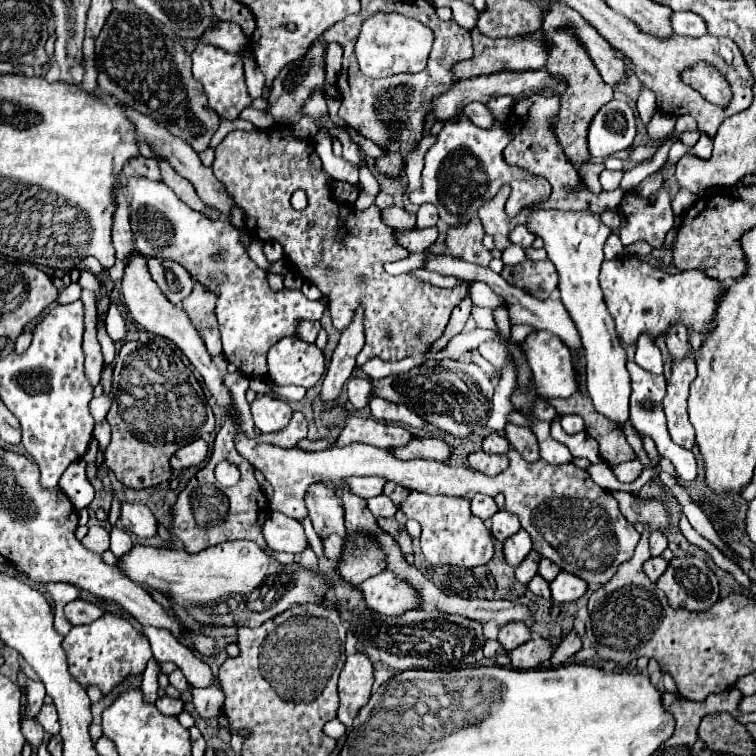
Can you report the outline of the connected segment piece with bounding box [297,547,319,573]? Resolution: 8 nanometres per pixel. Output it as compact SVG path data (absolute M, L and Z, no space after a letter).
M307 547L299 557L299 565L303 565L305 569L311 569L311 571L319 571L319 567L317 567L317 557L315 557L315 553L313 553L313 549L311 547Z

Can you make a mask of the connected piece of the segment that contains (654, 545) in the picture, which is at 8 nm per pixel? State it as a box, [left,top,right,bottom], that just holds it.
[649,531,667,557]

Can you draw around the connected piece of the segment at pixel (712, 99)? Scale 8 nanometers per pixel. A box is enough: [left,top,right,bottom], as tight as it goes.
[681,63,733,107]

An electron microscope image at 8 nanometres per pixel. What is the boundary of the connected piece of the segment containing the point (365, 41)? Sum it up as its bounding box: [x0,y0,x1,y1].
[355,13,433,77]

